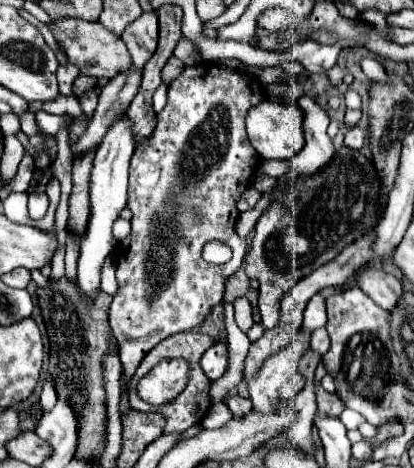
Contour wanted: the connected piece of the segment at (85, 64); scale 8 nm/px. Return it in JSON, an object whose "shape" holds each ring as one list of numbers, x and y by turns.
{"shape":[[57,18,47,24,53,32,57,44,67,54,69,62,73,62,81,74,95,76,95,78,113,78,117,72,127,70,131,66,129,52,125,48,125,42,121,36,113,36,107,28,101,28,101,22,87,22,87,20,75,20,75,18]]}

